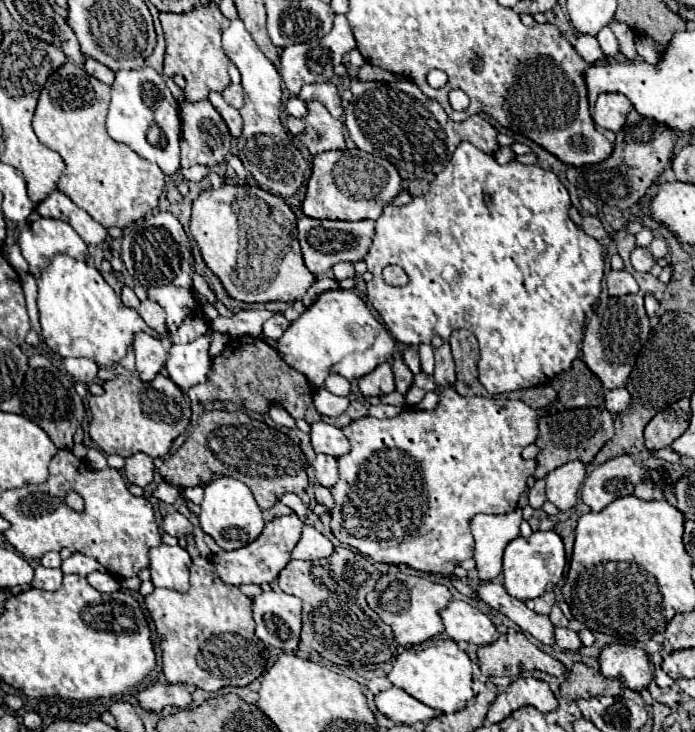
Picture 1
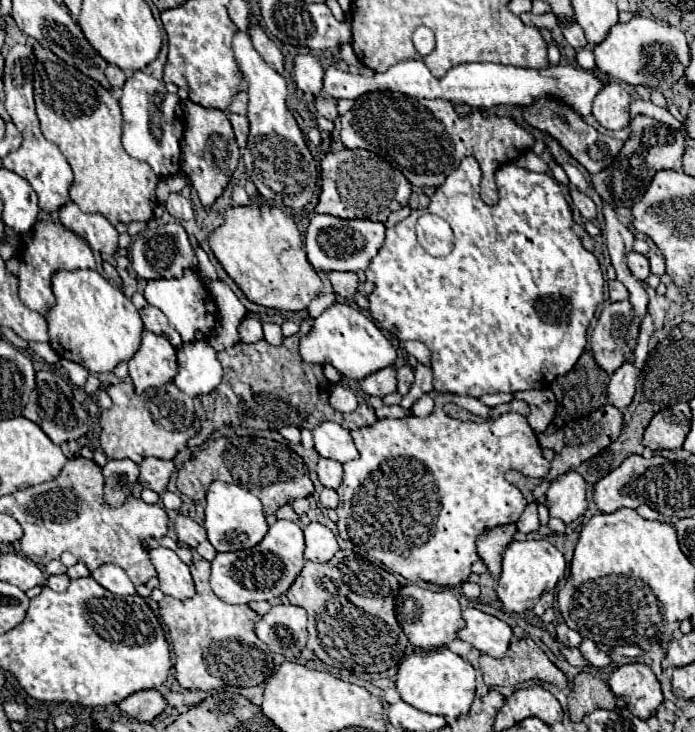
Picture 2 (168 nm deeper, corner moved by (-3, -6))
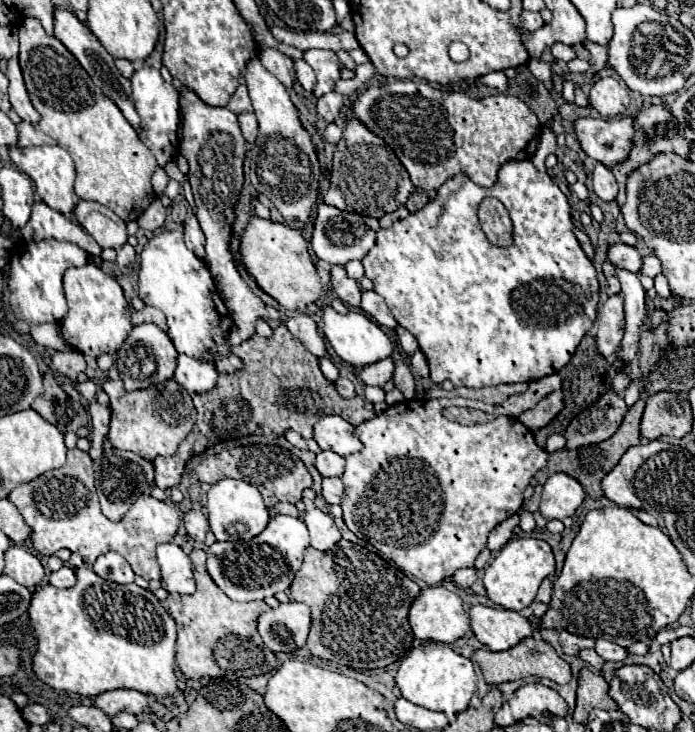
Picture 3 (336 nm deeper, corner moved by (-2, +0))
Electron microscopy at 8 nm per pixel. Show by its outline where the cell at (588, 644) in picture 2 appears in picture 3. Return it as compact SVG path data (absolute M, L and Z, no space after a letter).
M604 639L596 641L596 653L600 657L604 657L606 661L624 661L628 657L626 647L620 647L620 645L616 645L612 641L604 641Z

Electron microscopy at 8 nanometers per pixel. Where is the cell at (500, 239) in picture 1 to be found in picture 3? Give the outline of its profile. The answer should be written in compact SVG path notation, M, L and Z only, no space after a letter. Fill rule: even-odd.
M508 161L498 171L498 181L494 183L494 187L488 187L488 189L474 185L466 175L458 175L458 177L452 177L450 181L446 181L438 189L436 199L430 201L424 209L420 209L414 215L408 215L406 219L394 221L394 225L388 227L388 229L380 229L376 233L376 245L362 259L362 263L364 263L366 277L374 281L374 291L384 297L384 301L386 301L388 309L392 311L394 319L418 339L420 349L428 359L430 379L434 383L442 383L442 381L448 379L448 381L454 383L454 387L470 387L470 389L496 387L496 385L502 385L502 383L530 383L530 381L536 381L536 379L542 379L546 375L552 375L552 373L560 371L572 359L580 339L584 337L586 329L592 327L592 323L596 319L596 305L598 305L598 299L600 299L596 269L594 269L592 261L584 255L584 251L582 251L578 239L574 237L572 229L574 229L574 225L572 225L572 217L570 217L568 199L554 185L550 175L540 173L532 165L532 161ZM484 197L496 197L508 207L510 219L514 223L514 243L506 249L490 245L486 235L480 229L476 213L478 213L478 205Z

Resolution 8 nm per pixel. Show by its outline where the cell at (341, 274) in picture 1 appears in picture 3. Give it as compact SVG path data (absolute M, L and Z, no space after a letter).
M332 267L330 271L330 281L332 281L332 289L336 291L336 295L348 303L350 307L358 309L360 307L360 285L358 281L346 277L346 271L344 267Z

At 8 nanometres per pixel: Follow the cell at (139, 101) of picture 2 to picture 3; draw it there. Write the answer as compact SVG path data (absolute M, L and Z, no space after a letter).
M142 65L140 69L136 69L130 81L132 81L132 97L134 97L136 111L142 117L140 139L152 151L158 165L164 167L168 161L176 159L176 151L178 151L178 127L180 127L178 91L172 87L172 83L166 83L160 77L158 69L150 65Z

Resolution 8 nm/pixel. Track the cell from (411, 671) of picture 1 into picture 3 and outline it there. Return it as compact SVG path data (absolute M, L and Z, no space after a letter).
M428 641L414 647L402 661L396 673L396 685L402 697L408 699L410 703L450 715L460 713L468 707L470 697L476 691L476 673L472 661L452 651L450 645Z

